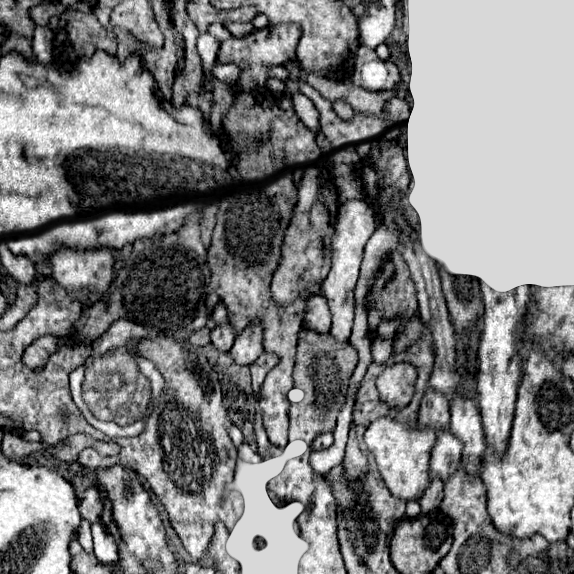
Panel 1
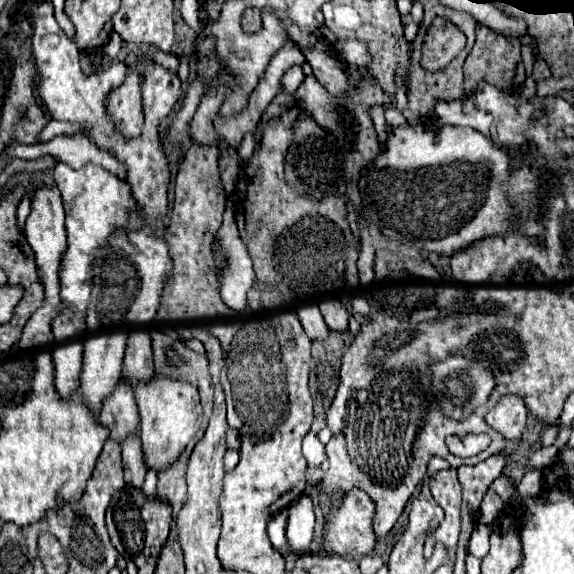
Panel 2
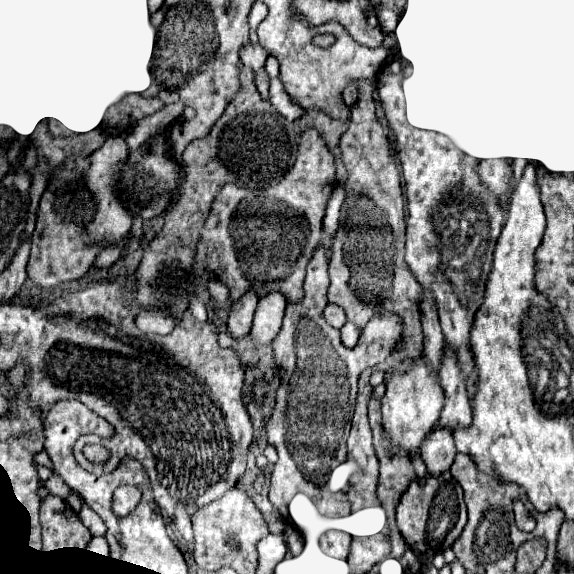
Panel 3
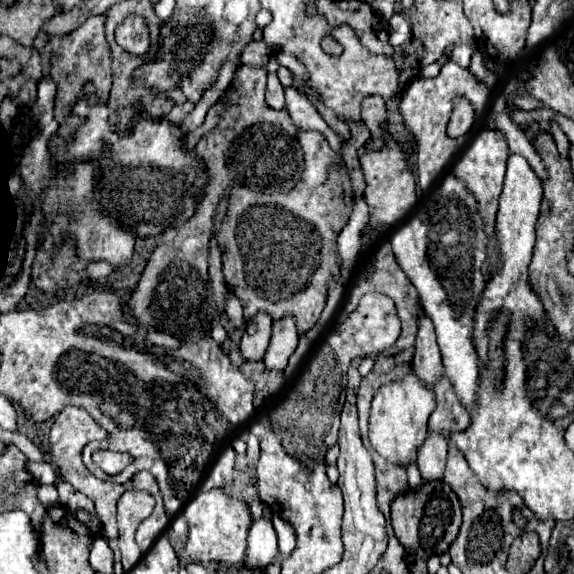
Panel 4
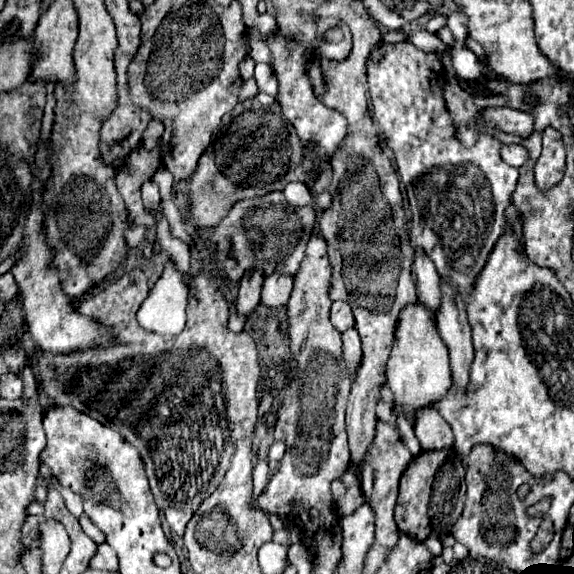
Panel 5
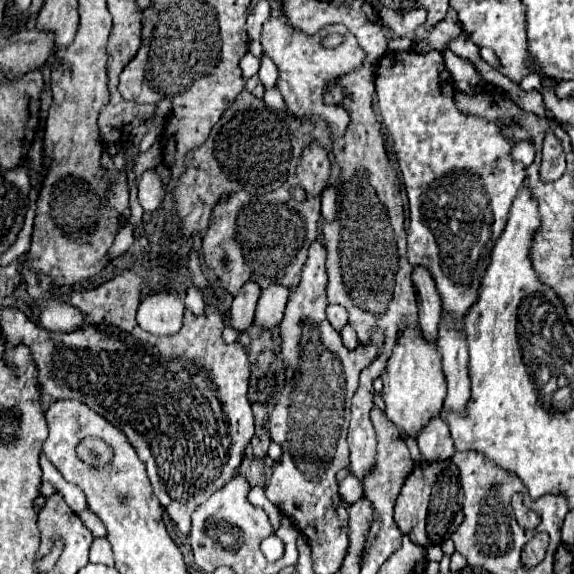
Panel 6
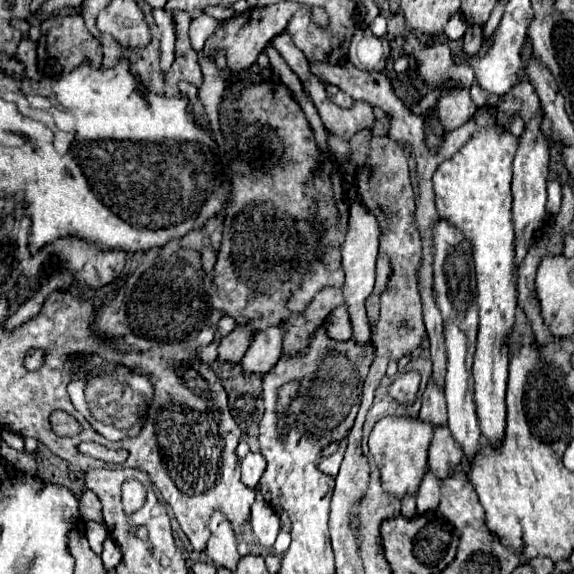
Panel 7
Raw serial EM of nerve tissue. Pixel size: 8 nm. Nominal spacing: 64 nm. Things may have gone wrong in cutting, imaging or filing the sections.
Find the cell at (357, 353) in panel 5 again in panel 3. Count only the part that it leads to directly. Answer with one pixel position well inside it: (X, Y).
(351, 334)

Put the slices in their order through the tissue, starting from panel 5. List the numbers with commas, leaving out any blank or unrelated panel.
5, 6, 3, 4, 2, 7, 1

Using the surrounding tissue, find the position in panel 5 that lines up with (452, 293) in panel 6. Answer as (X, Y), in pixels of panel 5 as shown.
(455, 291)

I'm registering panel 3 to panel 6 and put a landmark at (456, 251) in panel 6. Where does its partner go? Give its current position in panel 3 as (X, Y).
(456, 251)

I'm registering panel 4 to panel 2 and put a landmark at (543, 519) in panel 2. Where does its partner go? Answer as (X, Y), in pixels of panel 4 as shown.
(30, 528)

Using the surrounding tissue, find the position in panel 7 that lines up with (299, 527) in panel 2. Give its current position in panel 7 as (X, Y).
(264, 535)

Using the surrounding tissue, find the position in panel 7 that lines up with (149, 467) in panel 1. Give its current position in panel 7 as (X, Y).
(153, 472)

